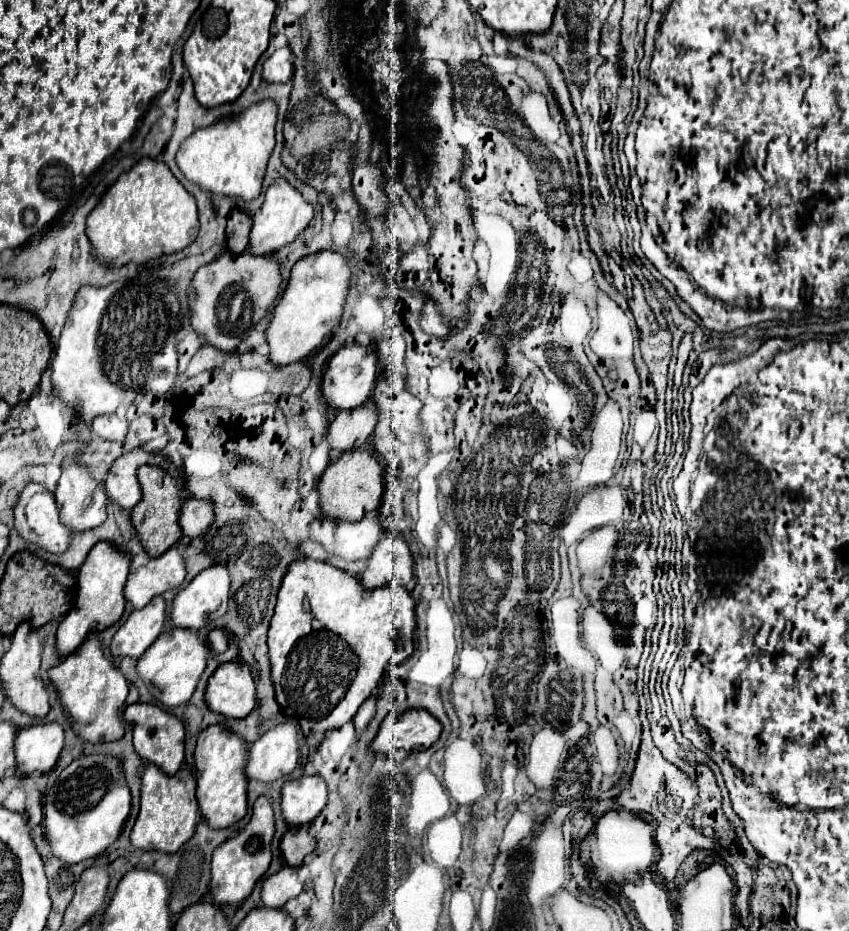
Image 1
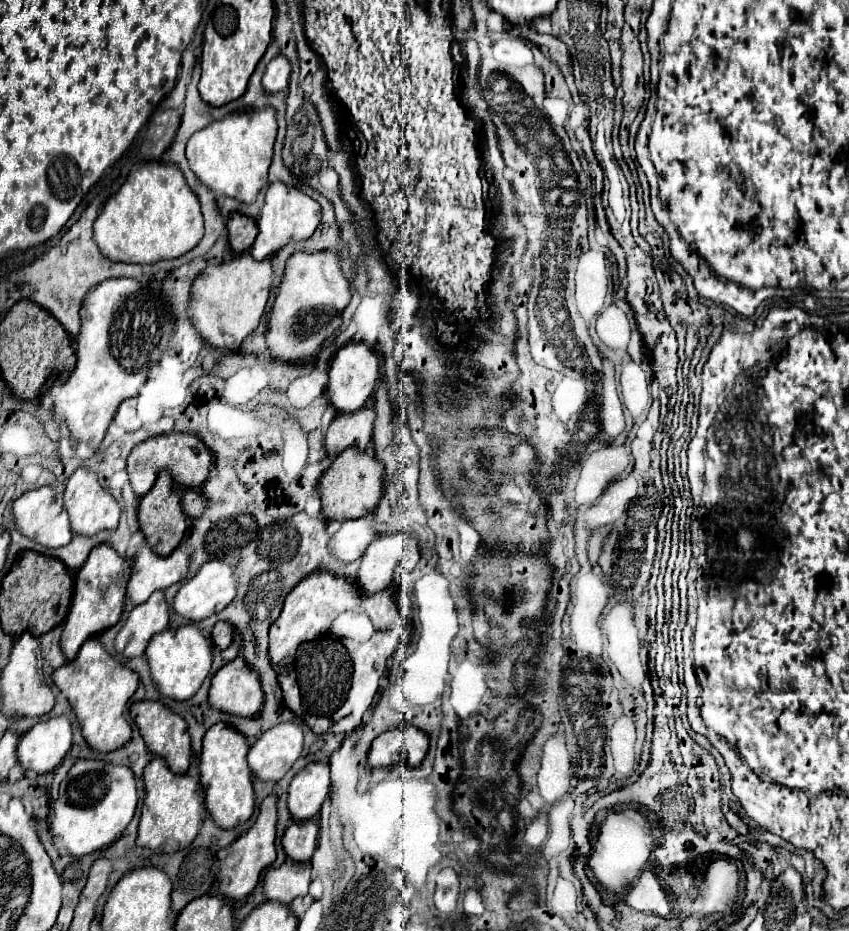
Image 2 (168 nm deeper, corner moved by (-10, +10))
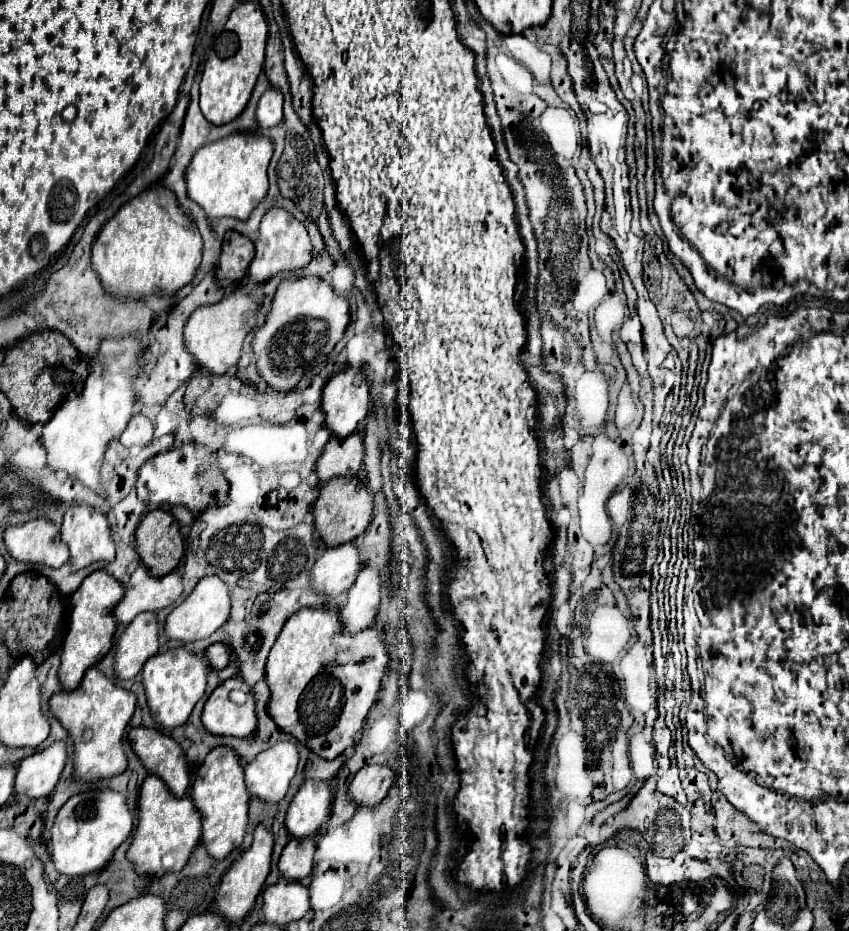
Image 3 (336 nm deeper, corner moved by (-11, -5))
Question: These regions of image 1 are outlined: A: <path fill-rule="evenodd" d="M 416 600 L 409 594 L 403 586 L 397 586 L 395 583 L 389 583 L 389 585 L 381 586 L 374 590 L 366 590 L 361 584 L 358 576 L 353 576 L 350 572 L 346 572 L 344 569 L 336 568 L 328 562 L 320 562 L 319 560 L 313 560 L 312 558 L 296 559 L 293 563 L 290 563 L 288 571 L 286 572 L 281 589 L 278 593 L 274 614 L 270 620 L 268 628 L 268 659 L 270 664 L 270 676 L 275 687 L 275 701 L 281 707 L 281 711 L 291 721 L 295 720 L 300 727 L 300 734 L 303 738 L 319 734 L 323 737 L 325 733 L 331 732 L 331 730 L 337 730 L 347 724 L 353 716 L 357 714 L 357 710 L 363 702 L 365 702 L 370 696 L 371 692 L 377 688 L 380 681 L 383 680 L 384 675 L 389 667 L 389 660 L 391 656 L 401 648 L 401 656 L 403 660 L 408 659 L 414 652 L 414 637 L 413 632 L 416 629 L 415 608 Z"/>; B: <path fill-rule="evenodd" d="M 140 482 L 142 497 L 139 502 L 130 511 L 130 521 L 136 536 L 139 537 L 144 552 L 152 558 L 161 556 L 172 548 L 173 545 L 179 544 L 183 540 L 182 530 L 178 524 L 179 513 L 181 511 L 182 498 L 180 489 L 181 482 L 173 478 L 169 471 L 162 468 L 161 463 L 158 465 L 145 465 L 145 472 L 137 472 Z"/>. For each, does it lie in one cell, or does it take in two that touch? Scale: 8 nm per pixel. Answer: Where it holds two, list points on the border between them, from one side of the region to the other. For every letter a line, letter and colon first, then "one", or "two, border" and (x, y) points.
A: one
B: one

